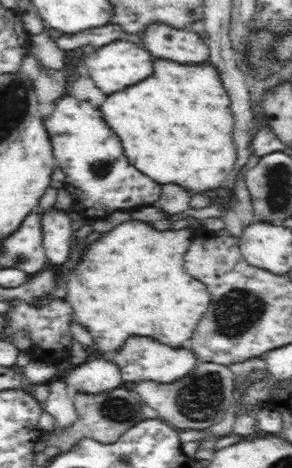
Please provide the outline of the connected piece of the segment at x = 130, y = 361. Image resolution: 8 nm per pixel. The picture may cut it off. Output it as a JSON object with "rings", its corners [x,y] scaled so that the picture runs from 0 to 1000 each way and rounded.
{"rings":[[[514,718],[445,720],[445,729],[432,729],[432,737],[414,739],[418,746],[404,744],[390,752],[390,771],[404,784],[418,786],[418,810],[428,821],[473,812],[527,812],[531,818],[555,821],[589,818],[658,795],[678,774],[664,752],[637,737],[599,744]]]}

